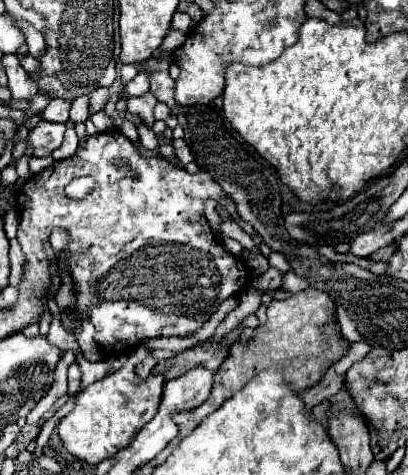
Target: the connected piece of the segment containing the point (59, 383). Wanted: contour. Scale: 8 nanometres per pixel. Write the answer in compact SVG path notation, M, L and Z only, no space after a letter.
M64 352L64 358L62 358L62 360L58 362L58 366L56 366L56 378L54 378L54 382L52 382L52 388L42 396L40 404L26 416L26 422L28 422L28 424L36 424L36 422L42 418L42 414L48 412L48 410L52 408L52 404L54 404L60 396L66 394L66 390L68 390L68 366L70 366L74 360L76 360L76 356L74 356L72 352Z

